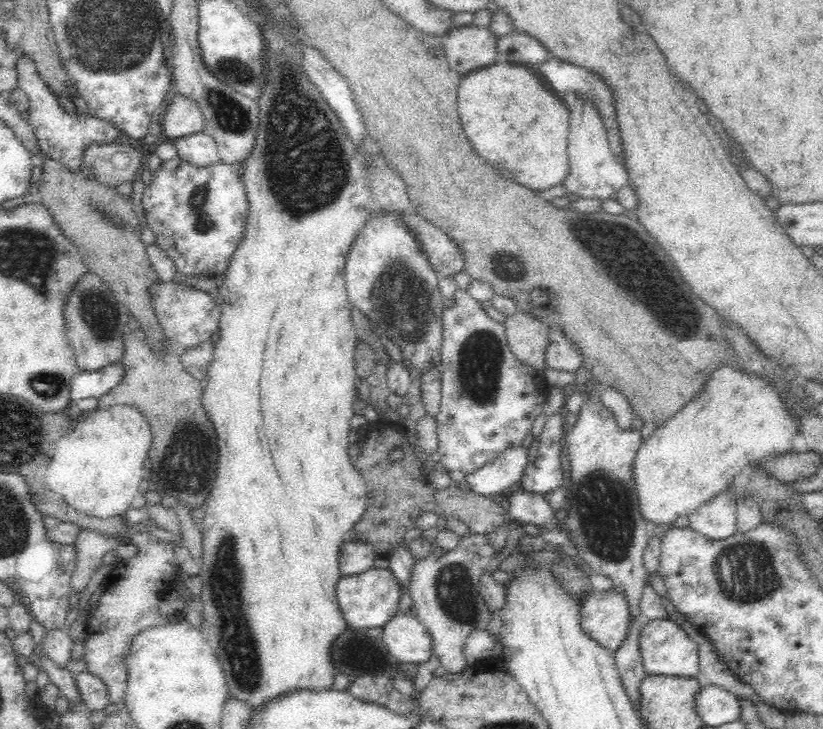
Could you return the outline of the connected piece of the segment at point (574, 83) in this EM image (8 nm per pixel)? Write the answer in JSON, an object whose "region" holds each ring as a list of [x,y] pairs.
{"region":[[[551,54],[546,62],[535,68],[560,98],[563,98],[566,90],[569,90],[573,93],[580,93],[580,95],[588,95],[594,101],[594,105],[598,107],[598,111],[602,115],[602,121],[604,121],[606,131],[608,131],[609,145],[611,146],[614,158],[618,161],[618,164],[621,164],[623,167],[626,166],[625,144],[622,143],[620,127],[618,126],[616,95],[614,95],[614,89],[609,81],[606,80],[606,77],[588,68],[583,68],[578,64],[570,64],[568,61],[562,60],[554,54]]]}

